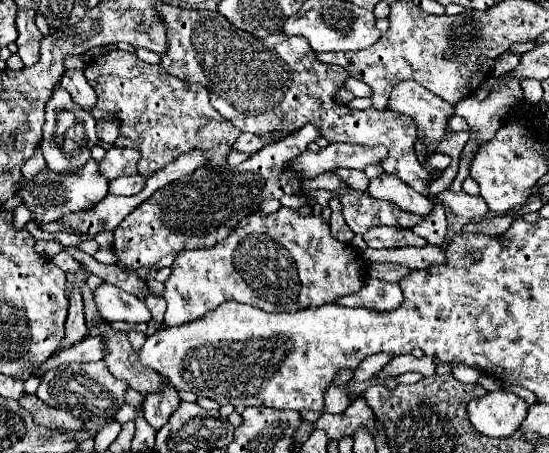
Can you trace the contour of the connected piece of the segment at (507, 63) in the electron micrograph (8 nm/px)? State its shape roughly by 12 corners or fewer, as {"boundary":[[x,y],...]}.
{"boundary":[[510,51],[496,59],[492,75],[500,75],[516,69],[518,55]]}

